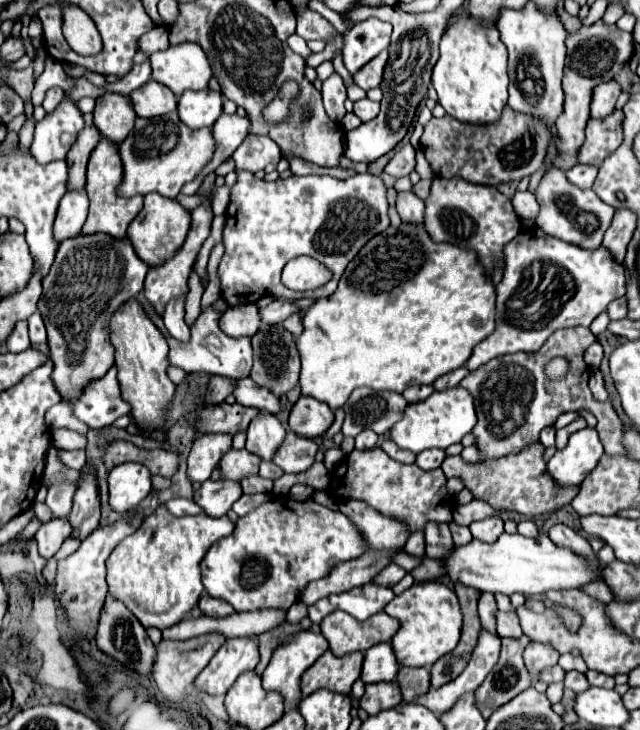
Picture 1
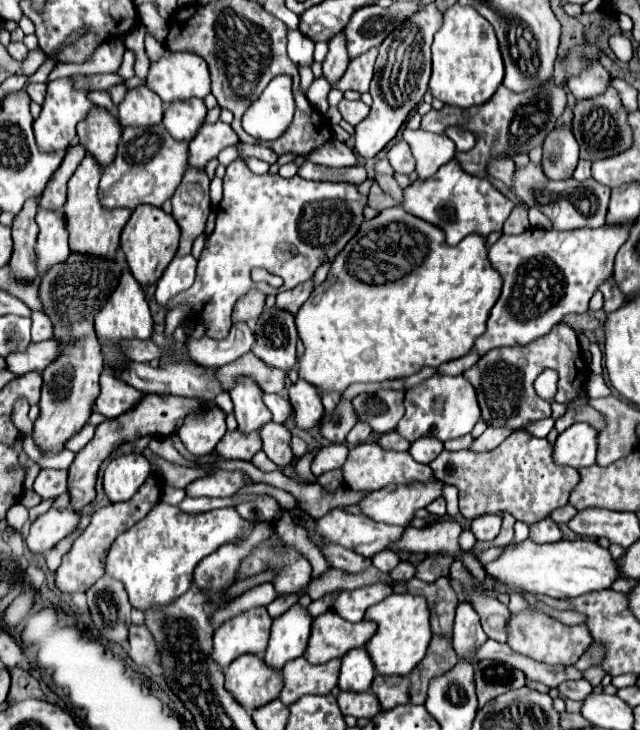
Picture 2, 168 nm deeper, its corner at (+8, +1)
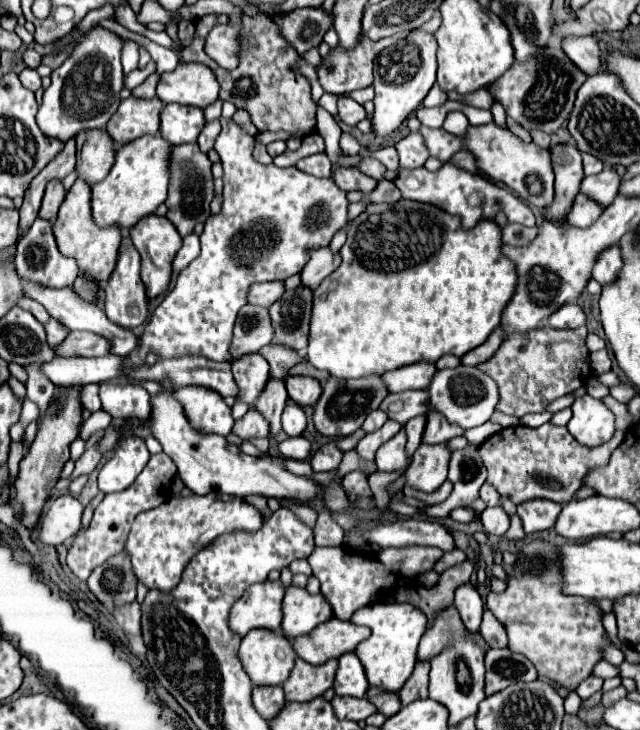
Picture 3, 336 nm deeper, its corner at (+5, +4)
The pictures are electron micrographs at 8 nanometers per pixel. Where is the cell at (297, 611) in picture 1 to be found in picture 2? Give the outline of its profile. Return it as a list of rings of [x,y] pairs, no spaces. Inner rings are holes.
[[[256,607],[256,611],[244,611],[244,615],[236,615],[232,623],[224,623],[224,627],[214,633],[214,663],[220,669],[226,669],[236,657],[244,653],[264,655],[270,627],[272,619],[262,607]]]

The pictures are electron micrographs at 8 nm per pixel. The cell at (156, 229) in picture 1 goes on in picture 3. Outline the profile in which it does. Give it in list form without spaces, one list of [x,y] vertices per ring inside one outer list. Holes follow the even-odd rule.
[[[147,216],[147,220],[141,220],[139,224],[135,224],[135,228],[129,232],[131,234],[131,240],[135,244],[135,248],[139,250],[141,254],[141,280],[147,288],[147,298],[157,298],[161,292],[167,290],[169,282],[171,282],[171,262],[175,258],[175,252],[179,250],[179,244],[181,244],[181,236],[179,232],[175,230],[175,226],[167,220],[167,218],[161,218],[161,216]]]

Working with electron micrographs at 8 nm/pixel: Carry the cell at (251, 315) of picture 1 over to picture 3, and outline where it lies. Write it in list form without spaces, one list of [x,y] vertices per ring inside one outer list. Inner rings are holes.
[[[283,280],[253,284],[251,292],[249,292],[249,304],[269,308],[275,300],[279,300],[283,296],[283,292],[285,292],[285,282]]]

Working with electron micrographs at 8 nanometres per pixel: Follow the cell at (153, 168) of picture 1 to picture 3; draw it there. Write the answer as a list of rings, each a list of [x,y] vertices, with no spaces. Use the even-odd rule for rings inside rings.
[[[159,134],[137,138],[121,146],[115,154],[115,164],[105,180],[91,186],[91,214],[99,228],[117,226],[119,230],[131,230],[141,218],[155,214],[157,206],[167,198],[167,156],[171,144]]]

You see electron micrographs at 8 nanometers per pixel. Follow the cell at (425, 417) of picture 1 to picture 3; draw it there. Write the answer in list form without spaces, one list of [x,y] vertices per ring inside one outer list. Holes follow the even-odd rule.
[[[457,366],[457,368],[439,370],[433,376],[427,392],[431,394],[431,408],[441,412],[447,420],[451,420],[451,424],[459,424],[465,430],[487,422],[499,402],[499,390],[497,390],[495,380],[491,380],[485,372],[473,366]]]

